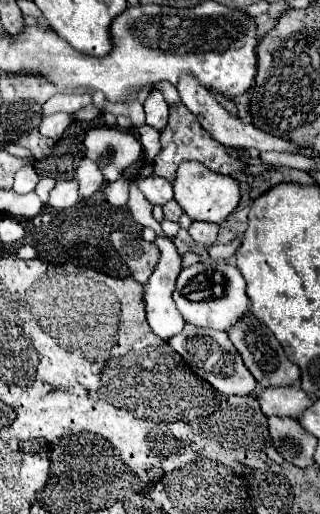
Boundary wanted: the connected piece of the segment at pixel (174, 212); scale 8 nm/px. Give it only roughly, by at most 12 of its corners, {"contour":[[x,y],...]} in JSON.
{"contour":[[174,199],[164,205],[164,217],[178,221],[182,213]]}

